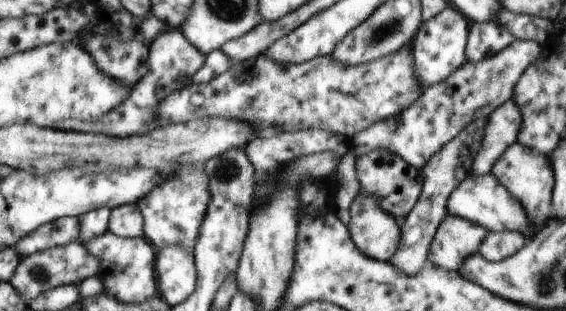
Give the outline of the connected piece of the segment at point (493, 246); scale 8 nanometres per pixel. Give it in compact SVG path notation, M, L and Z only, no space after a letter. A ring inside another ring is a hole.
M518 230L489 231L480 244L479 254L491 262L505 260L521 250L526 245L527 239Z

